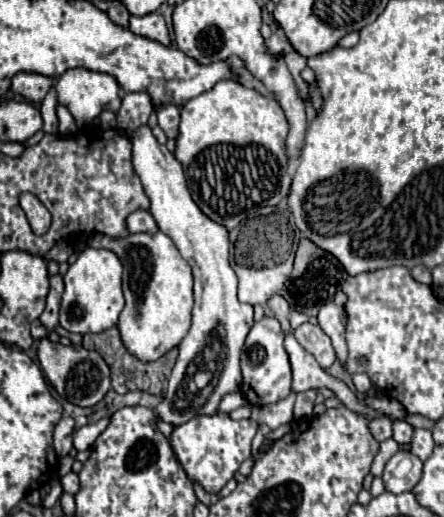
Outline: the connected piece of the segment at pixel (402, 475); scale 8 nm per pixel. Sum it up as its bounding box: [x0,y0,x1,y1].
[384,450,422,494]

